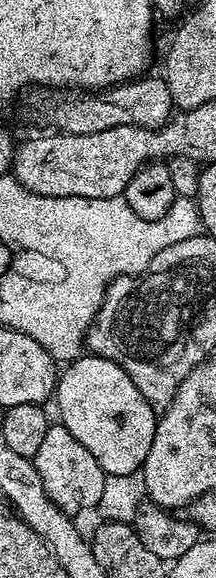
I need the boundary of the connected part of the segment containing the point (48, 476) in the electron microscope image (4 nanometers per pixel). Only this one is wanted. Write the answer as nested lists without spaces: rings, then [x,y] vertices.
[[[62,424],[49,425],[46,432],[46,440],[38,447],[34,463],[41,477],[42,484],[48,493],[50,500],[62,512],[79,516],[83,510],[95,511],[102,497],[102,488],[105,478],[104,469],[98,464],[98,460]]]

